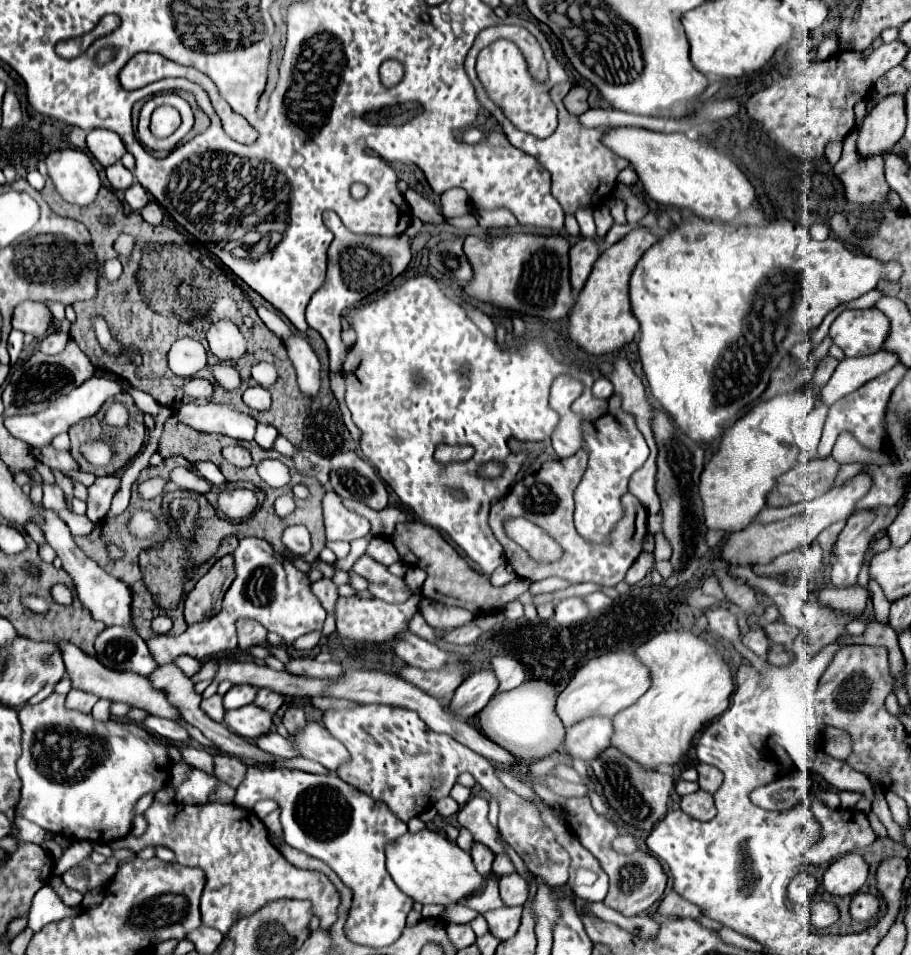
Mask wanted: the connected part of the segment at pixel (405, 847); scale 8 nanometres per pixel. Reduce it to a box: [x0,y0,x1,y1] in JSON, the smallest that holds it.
[386,829,480,905]

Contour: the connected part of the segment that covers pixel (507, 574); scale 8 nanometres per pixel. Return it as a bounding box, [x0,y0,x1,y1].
[492,565,516,587]

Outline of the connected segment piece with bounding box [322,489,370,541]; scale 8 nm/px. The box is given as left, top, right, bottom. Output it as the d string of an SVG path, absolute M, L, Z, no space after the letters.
M328 489L328 493L324 495L322 505L324 505L326 535L338 535L338 539L342 541L354 541L370 533L368 519L348 511L342 505L342 499L332 489Z

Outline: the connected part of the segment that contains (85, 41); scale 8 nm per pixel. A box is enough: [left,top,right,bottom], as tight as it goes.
[56,31,102,59]

